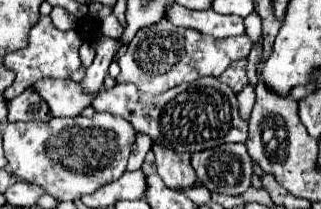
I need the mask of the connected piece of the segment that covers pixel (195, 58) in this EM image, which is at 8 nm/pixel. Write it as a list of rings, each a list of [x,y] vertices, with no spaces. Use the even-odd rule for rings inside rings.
[[[168,20],[160,24],[142,28],[134,40],[124,48],[122,56],[118,58],[120,74],[116,82],[132,82],[142,92],[148,94],[162,94],[178,84],[198,80],[202,76],[220,76],[232,62],[242,60],[248,56],[252,48],[252,40],[244,36],[230,36],[230,38],[212,38],[204,36],[190,28],[178,28]]]

